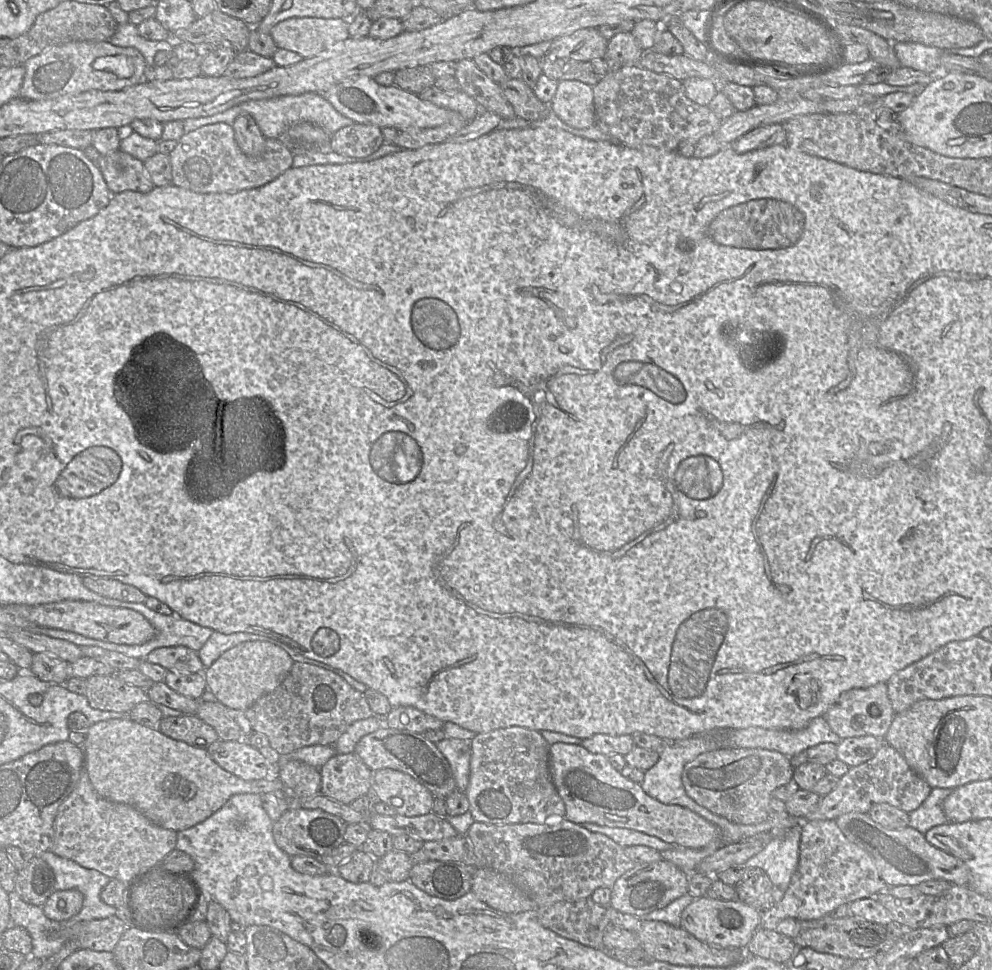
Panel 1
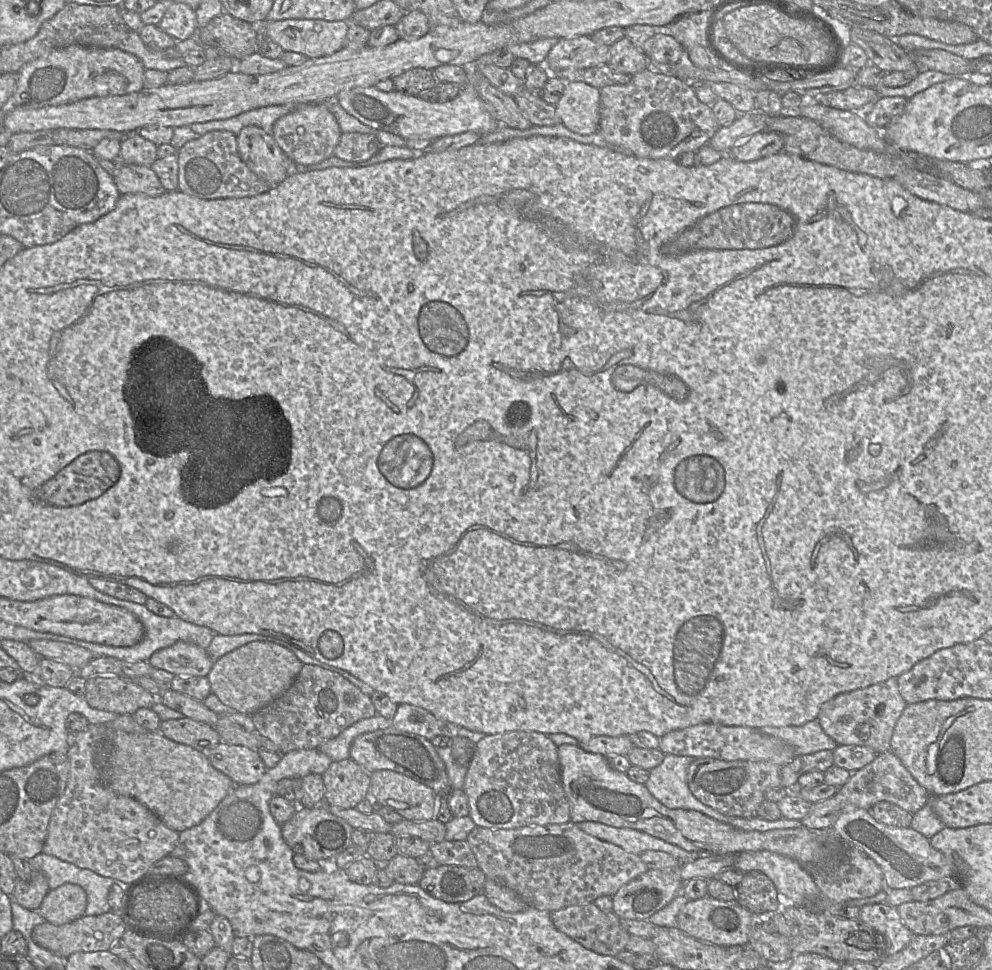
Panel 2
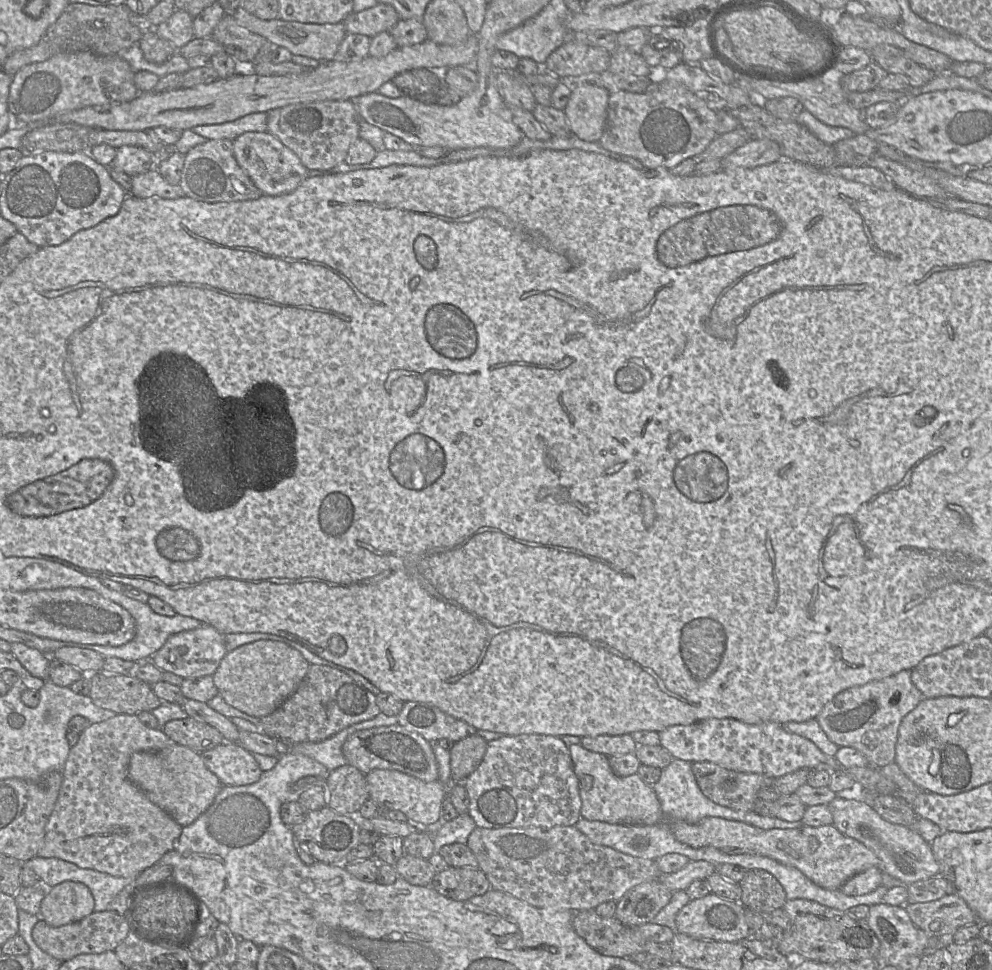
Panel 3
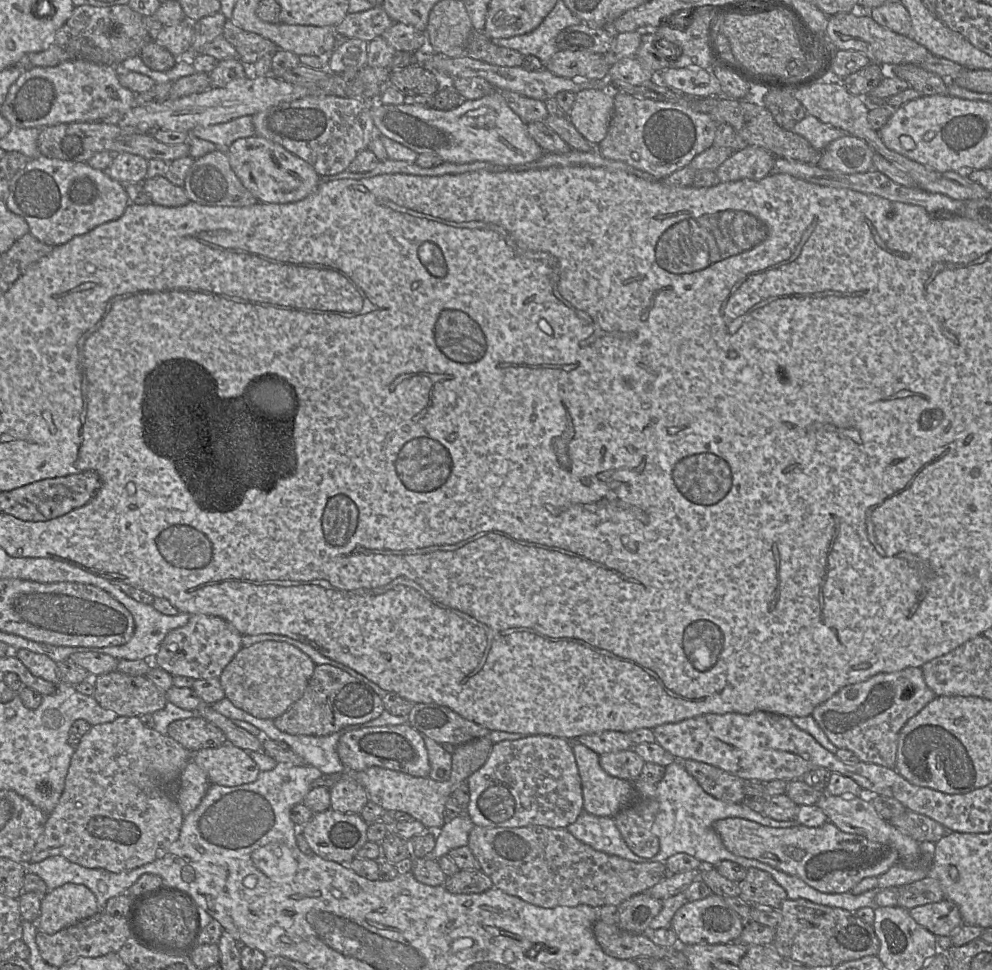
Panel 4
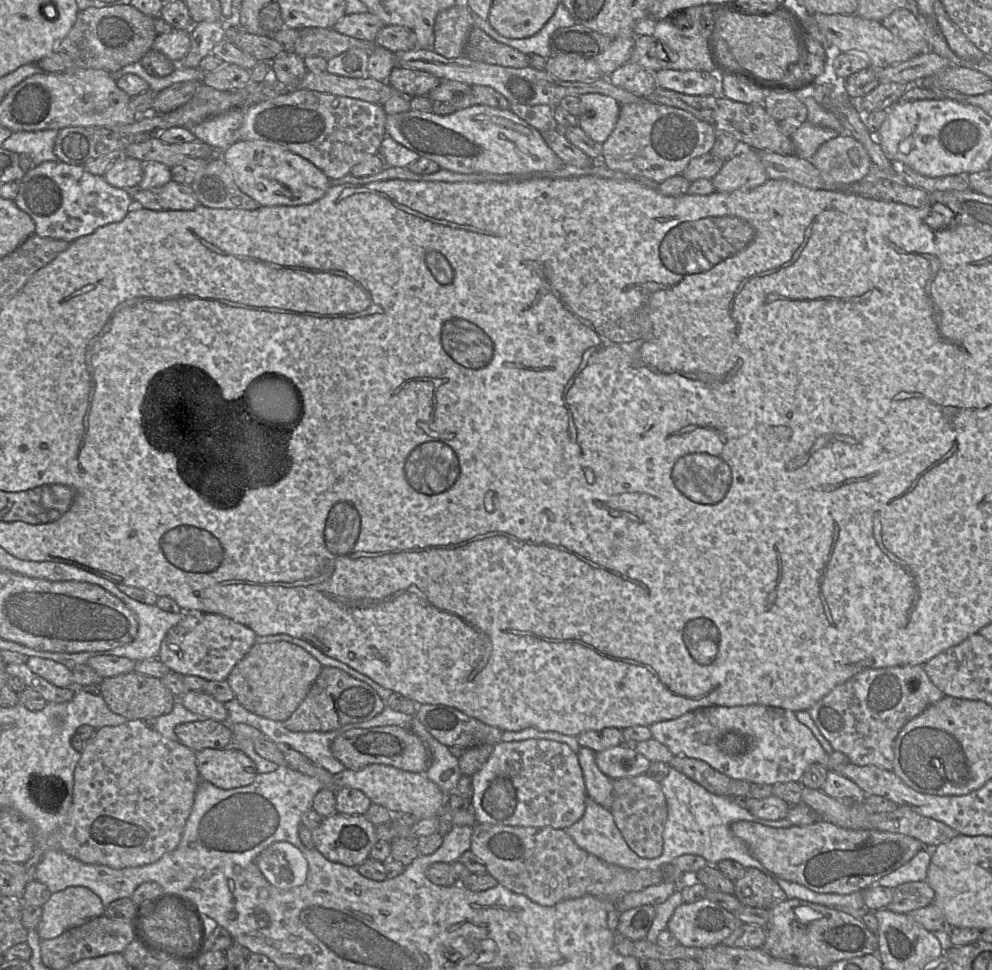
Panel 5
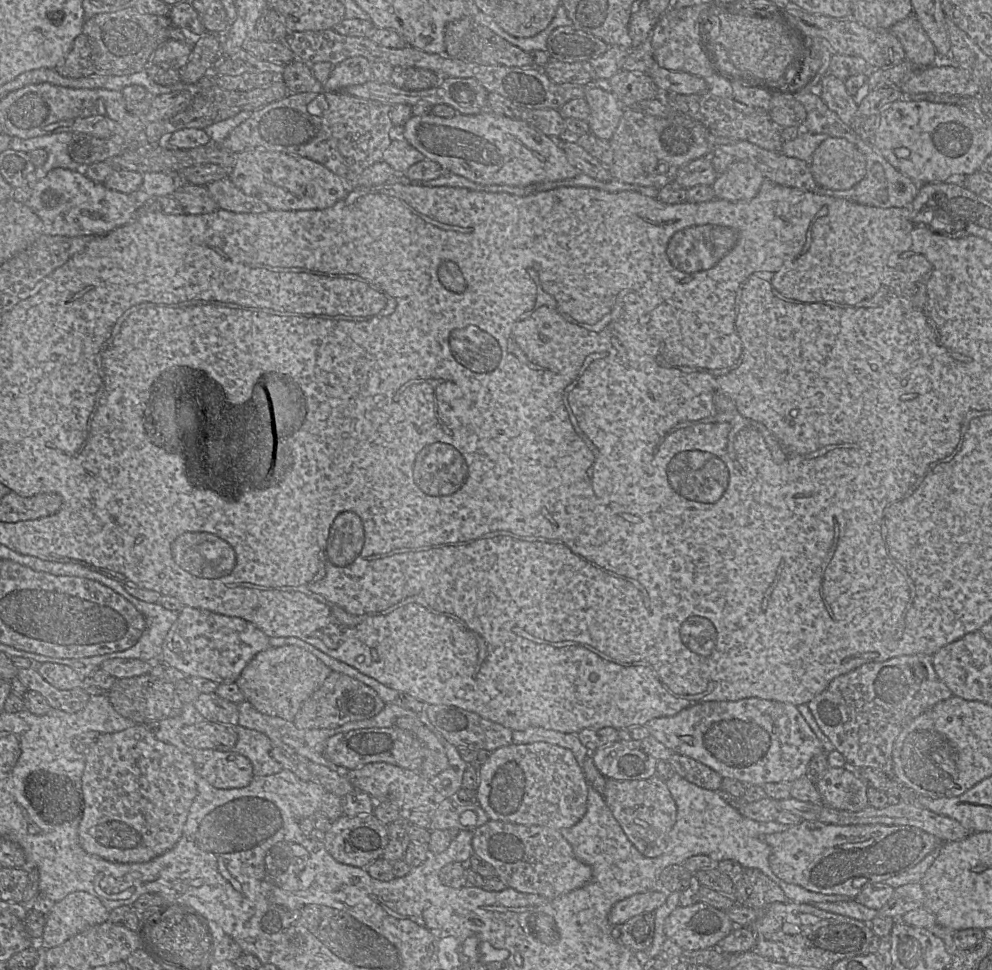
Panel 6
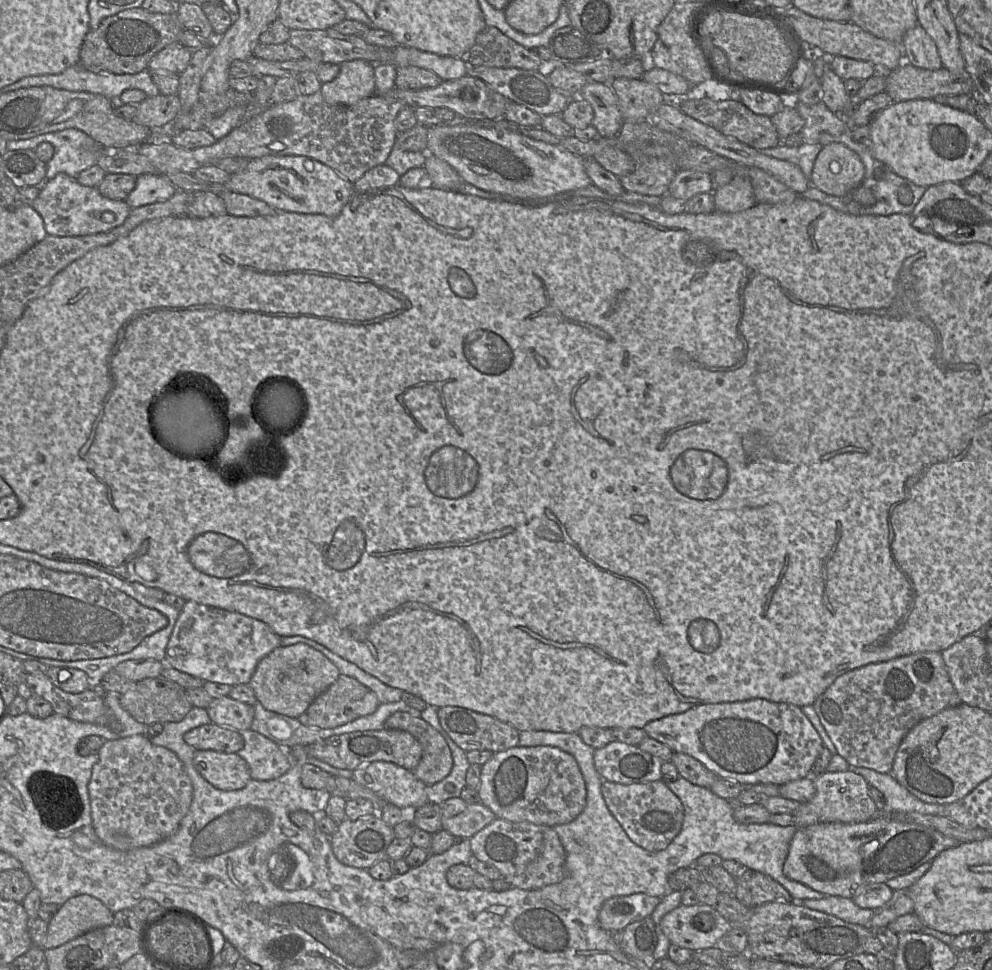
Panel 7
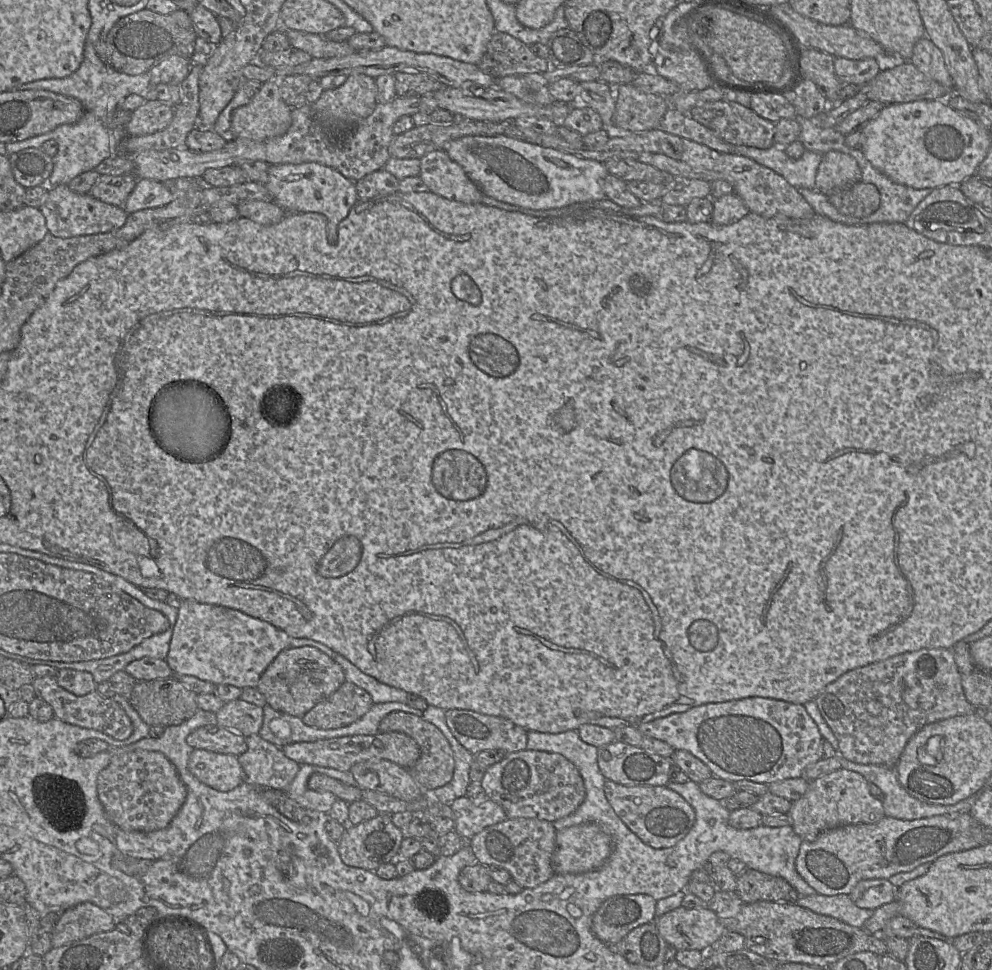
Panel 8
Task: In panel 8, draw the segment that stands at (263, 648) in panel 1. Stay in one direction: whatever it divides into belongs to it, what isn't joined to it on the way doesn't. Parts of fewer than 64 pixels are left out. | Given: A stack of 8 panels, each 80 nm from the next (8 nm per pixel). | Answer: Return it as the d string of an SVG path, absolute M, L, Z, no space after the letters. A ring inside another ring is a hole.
M312 646L288 647L263 672L256 689L274 710L301 718L344 682L346 679L341 666L319 649Z

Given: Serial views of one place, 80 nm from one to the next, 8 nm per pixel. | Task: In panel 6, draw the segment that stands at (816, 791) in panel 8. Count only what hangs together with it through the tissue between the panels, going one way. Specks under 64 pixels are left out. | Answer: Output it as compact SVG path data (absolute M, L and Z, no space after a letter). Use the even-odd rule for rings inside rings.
M831 768L815 784L824 805L837 810L860 811L869 806L867 791L869 786L859 777L856 770Z

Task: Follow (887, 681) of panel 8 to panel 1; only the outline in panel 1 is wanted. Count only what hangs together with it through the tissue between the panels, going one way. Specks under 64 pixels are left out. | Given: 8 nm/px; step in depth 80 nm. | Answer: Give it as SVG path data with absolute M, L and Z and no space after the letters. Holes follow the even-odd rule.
M878 683L866 689L851 689L842 693L822 717L835 734L845 739L866 735L884 738L894 716L895 712L888 698L887 683Z

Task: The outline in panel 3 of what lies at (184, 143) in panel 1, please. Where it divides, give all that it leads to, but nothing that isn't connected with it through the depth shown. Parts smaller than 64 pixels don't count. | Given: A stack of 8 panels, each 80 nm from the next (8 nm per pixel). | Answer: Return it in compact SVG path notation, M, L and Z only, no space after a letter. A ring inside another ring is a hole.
M208 139L189 150L185 154L180 188L186 197L207 203L248 201L263 196L237 163L233 153L233 140L229 139Z

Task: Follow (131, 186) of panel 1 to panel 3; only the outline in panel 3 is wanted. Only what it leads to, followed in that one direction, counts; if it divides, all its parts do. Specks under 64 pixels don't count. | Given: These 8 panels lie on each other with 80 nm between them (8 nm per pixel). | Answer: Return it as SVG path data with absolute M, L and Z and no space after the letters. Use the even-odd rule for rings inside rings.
M155 169L132 176L132 187L128 195L137 198L160 197L165 199L178 199L184 195L180 186L172 186Z

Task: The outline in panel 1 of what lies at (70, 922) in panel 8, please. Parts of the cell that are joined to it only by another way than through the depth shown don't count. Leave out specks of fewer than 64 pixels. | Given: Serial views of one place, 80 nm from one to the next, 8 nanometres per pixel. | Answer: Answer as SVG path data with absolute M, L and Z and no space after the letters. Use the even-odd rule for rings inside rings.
M78 889L56 890L42 908L49 919L64 921L78 914L83 902L84 895Z

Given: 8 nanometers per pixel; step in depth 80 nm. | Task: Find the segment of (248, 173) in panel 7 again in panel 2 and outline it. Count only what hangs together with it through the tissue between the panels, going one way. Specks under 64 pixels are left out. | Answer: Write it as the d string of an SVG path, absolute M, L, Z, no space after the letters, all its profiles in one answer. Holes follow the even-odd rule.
M247 126L239 132L237 135L237 147L243 162L254 174L267 183L270 189L284 182L295 170L302 170L279 147L273 135L266 133L257 126Z

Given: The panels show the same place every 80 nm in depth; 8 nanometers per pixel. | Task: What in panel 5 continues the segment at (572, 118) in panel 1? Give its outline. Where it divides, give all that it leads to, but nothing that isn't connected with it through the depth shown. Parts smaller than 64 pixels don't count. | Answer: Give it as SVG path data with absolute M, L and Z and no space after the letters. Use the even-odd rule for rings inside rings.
M586 93L579 98L579 127L592 140L603 144L616 126L621 105L614 98L599 93Z

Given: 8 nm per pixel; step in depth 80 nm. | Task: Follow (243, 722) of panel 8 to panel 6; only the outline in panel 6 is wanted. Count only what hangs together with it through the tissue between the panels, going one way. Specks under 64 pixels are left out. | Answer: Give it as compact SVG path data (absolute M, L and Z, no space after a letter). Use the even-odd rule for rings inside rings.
M200 693L192 704L207 721L238 726L239 712L236 703L227 701L215 693Z

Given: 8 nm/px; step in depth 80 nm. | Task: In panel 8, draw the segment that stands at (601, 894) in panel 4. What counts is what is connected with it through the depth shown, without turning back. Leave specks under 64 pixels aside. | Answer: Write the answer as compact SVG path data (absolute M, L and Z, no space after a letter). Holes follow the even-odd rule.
M507 819L489 826L468 841L478 863L507 870L512 880L524 888L547 882L554 874L552 857L556 847L556 829L546 820Z

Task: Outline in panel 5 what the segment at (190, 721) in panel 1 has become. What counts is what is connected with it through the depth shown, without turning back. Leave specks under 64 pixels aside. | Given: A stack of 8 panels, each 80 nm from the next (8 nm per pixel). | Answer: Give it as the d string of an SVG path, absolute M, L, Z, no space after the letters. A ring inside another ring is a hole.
M200 719L179 724L174 732L178 741L194 752L203 749L225 749L232 745L232 730L228 722Z

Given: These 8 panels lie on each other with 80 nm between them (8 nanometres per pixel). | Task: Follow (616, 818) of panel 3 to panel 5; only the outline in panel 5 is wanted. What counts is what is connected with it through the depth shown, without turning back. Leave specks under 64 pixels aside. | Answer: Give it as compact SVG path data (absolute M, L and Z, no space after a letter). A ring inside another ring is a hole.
M580 747L577 757L583 772L587 796L610 810L613 803L613 780L598 768L596 753L591 749Z

